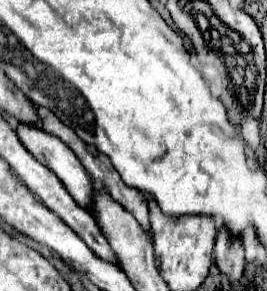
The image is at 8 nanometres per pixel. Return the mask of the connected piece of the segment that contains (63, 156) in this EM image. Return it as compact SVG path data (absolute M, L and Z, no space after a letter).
M18 123L16 133L22 145L50 171L54 171L60 181L66 185L68 193L76 199L78 205L88 209L92 195L92 181L78 157L54 135L32 127L32 123Z

